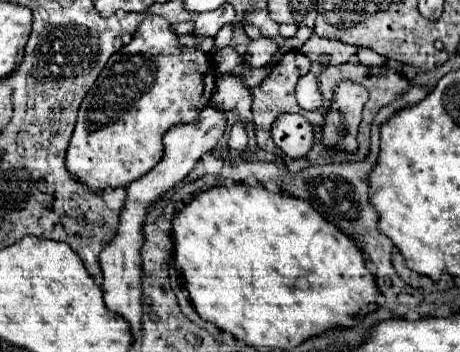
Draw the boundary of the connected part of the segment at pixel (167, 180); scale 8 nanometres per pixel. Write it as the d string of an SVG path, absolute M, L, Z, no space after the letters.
M212 102L206 104L206 108L200 110L198 120L194 120L192 124L176 124L172 126L166 134L164 134L164 156L162 160L142 178L134 180L128 186L128 198L126 204L122 208L120 214L120 226L118 226L118 234L114 236L112 244L108 244L104 248L104 252L100 252L100 266L102 266L102 274L104 274L104 282L102 282L102 290L104 290L104 304L110 312L122 316L132 334L136 336L140 332L142 326L142 264L140 264L140 244L142 244L142 222L146 216L146 210L152 202L156 202L166 190L170 190L176 182L180 182L194 166L196 162L202 158L202 154L210 152L216 148L216 144L222 140L224 130L226 130L226 122L228 122L228 112L224 108L216 108Z

